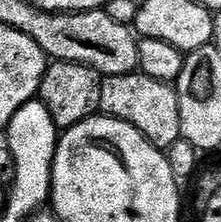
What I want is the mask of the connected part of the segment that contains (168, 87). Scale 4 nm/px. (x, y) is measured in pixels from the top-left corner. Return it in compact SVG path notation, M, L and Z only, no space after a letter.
M137 71L104 77L100 113L118 119L122 123L130 123L130 127L139 131L155 149L166 151L175 141L181 140L182 111L178 107L175 84L150 79L150 75L145 73Z

